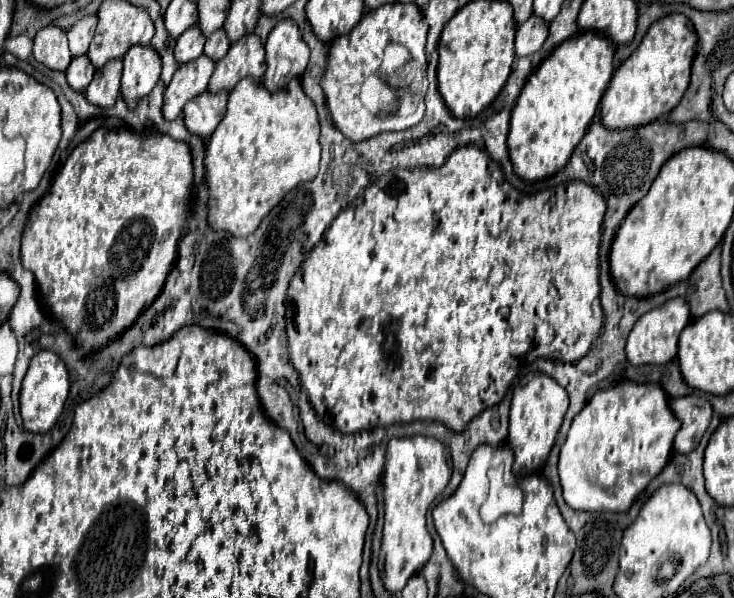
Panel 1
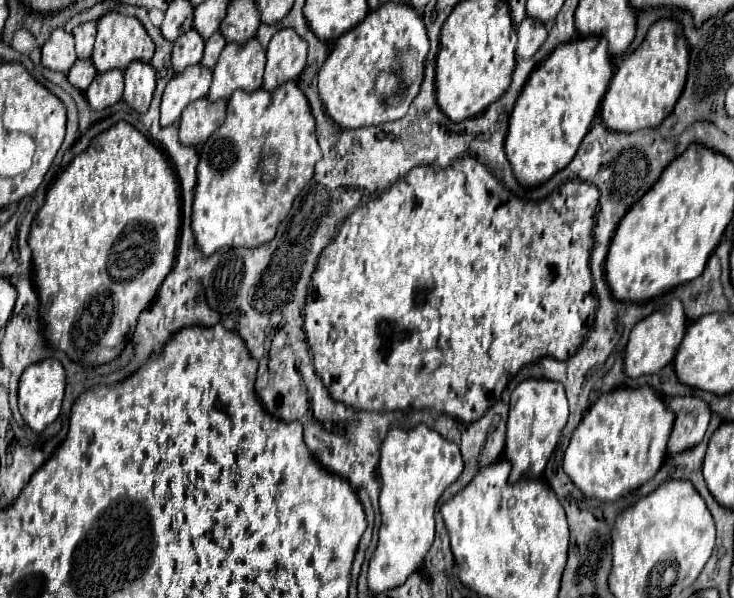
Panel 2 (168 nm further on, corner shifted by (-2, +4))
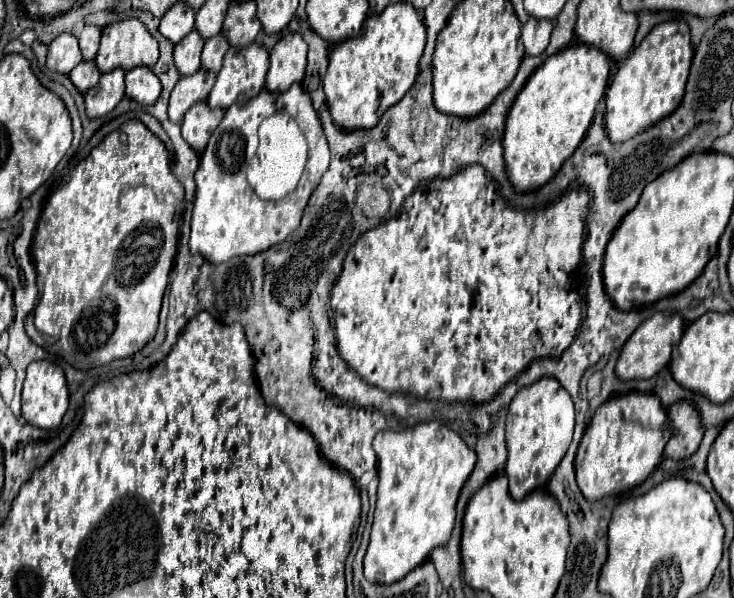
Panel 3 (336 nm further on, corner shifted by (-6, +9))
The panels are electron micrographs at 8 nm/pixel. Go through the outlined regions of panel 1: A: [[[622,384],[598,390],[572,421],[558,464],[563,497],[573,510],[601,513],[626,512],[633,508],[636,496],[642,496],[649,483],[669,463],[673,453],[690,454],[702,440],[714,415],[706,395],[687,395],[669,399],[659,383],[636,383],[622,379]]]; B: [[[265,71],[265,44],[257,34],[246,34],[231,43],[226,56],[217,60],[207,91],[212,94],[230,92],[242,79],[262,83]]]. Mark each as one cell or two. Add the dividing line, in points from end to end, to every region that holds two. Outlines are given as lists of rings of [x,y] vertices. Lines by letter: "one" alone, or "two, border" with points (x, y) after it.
A: two, border (669, 399), (670, 411), (680, 422), (680, 426), (673, 437), (673, 452)
B: one

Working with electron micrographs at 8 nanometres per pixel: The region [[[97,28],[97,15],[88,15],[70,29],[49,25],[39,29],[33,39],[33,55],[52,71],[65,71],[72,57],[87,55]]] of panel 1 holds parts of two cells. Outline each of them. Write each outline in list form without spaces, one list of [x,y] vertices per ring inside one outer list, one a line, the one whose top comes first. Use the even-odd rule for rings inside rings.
[[[88,15],[67,29],[70,53],[74,58],[87,55],[97,28],[97,15]]]
[[[54,24],[39,29],[33,39],[33,55],[47,69],[65,71],[73,57],[69,49],[67,29]]]

